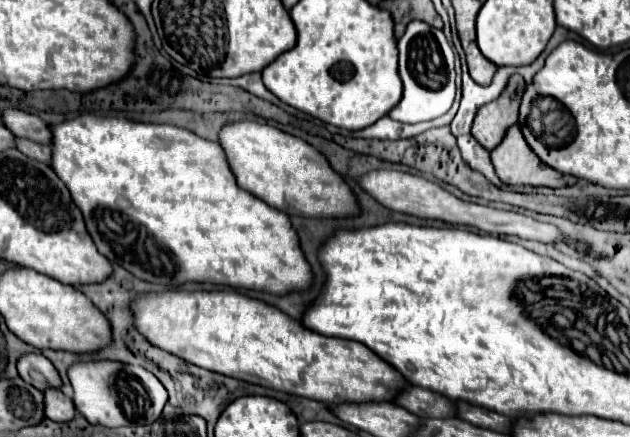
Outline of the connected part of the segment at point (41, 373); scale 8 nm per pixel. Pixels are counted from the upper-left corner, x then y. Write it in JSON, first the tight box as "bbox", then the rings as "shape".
{"bbox":[16,354,62,390],"shape":[[[24,354],[18,360],[16,368],[18,368],[20,378],[26,380],[28,384],[32,384],[38,390],[44,390],[44,388],[50,388],[50,386],[56,386],[56,388],[62,386],[56,368],[42,354]]]}

